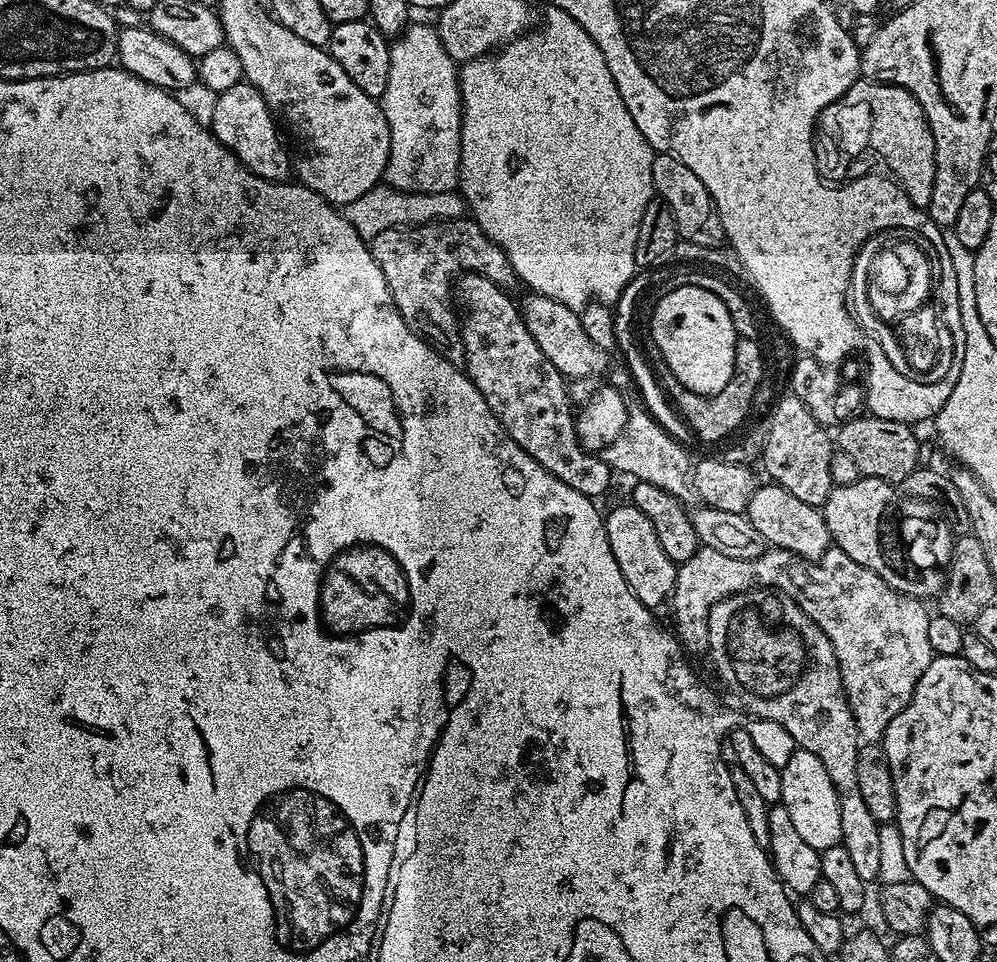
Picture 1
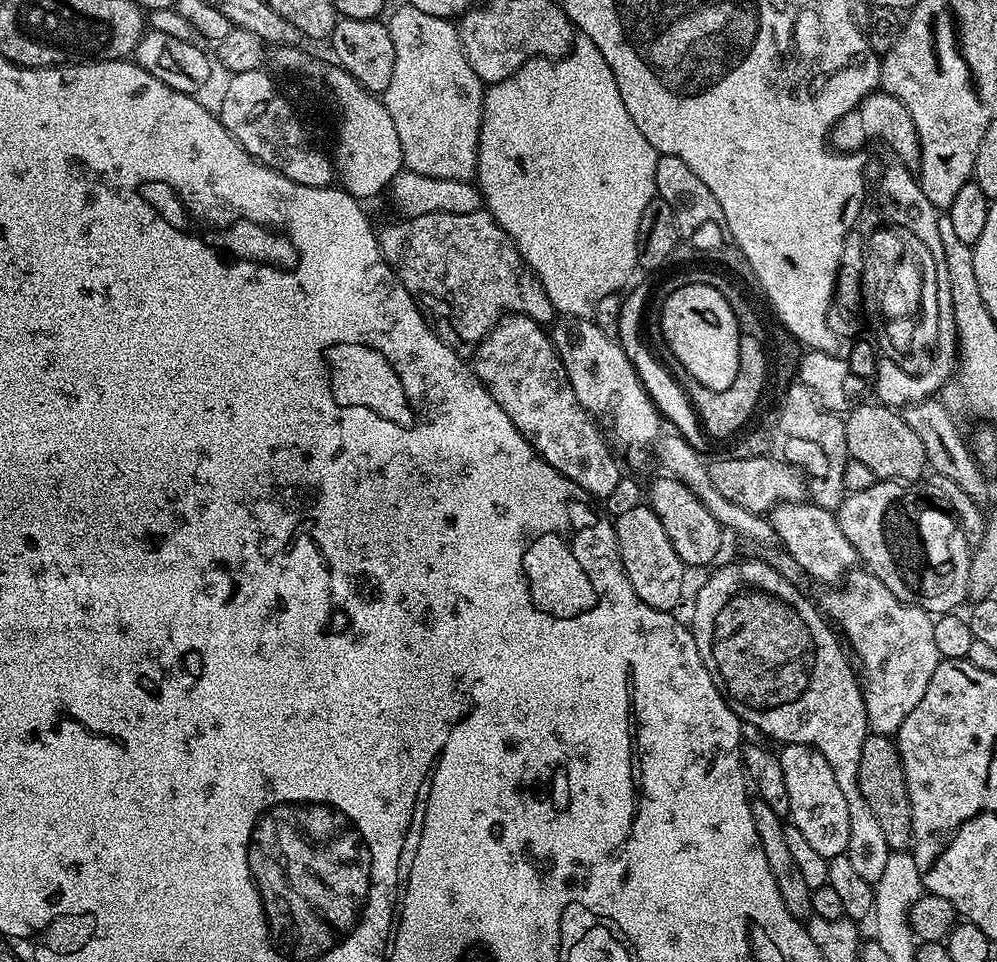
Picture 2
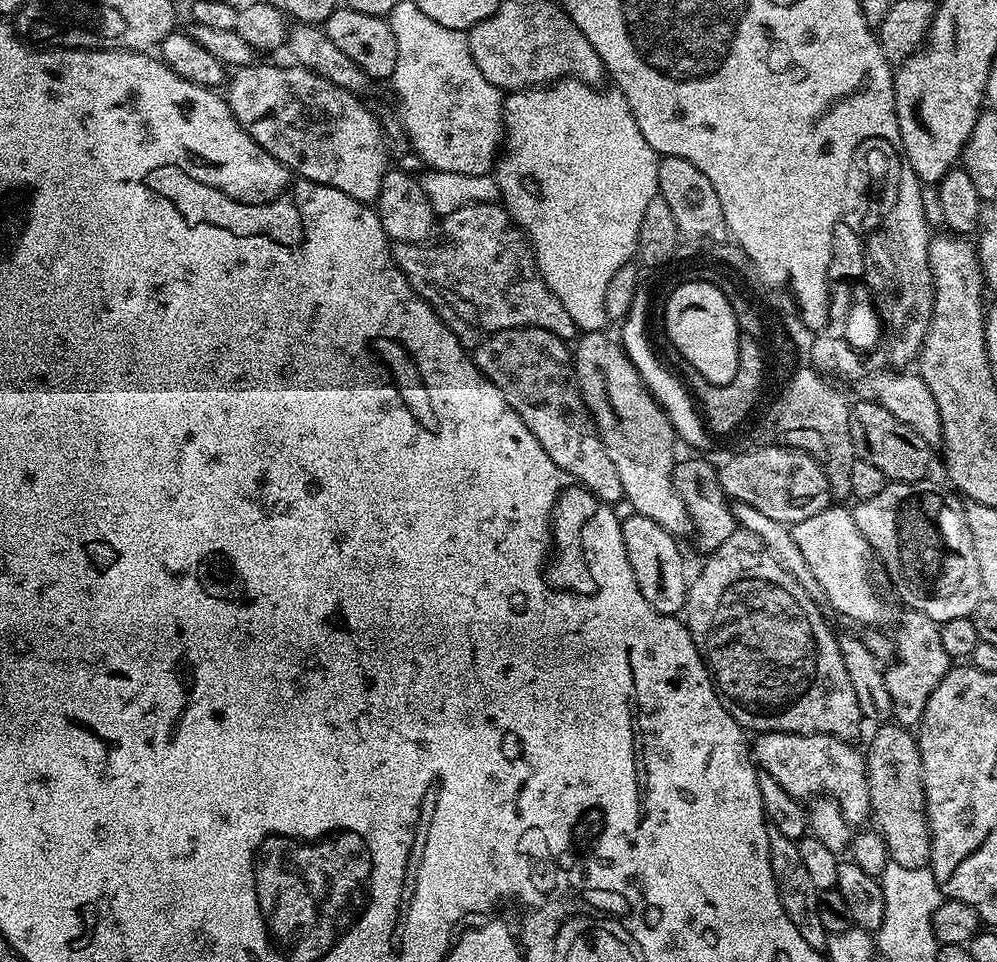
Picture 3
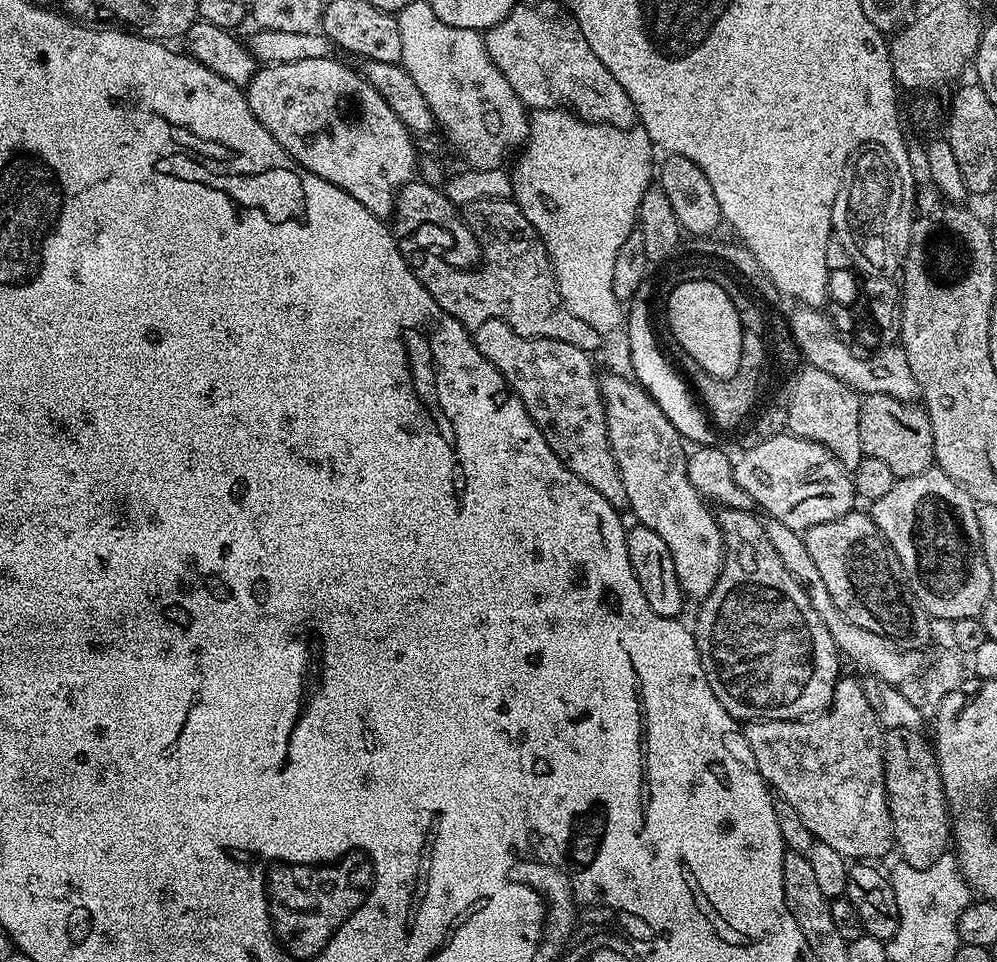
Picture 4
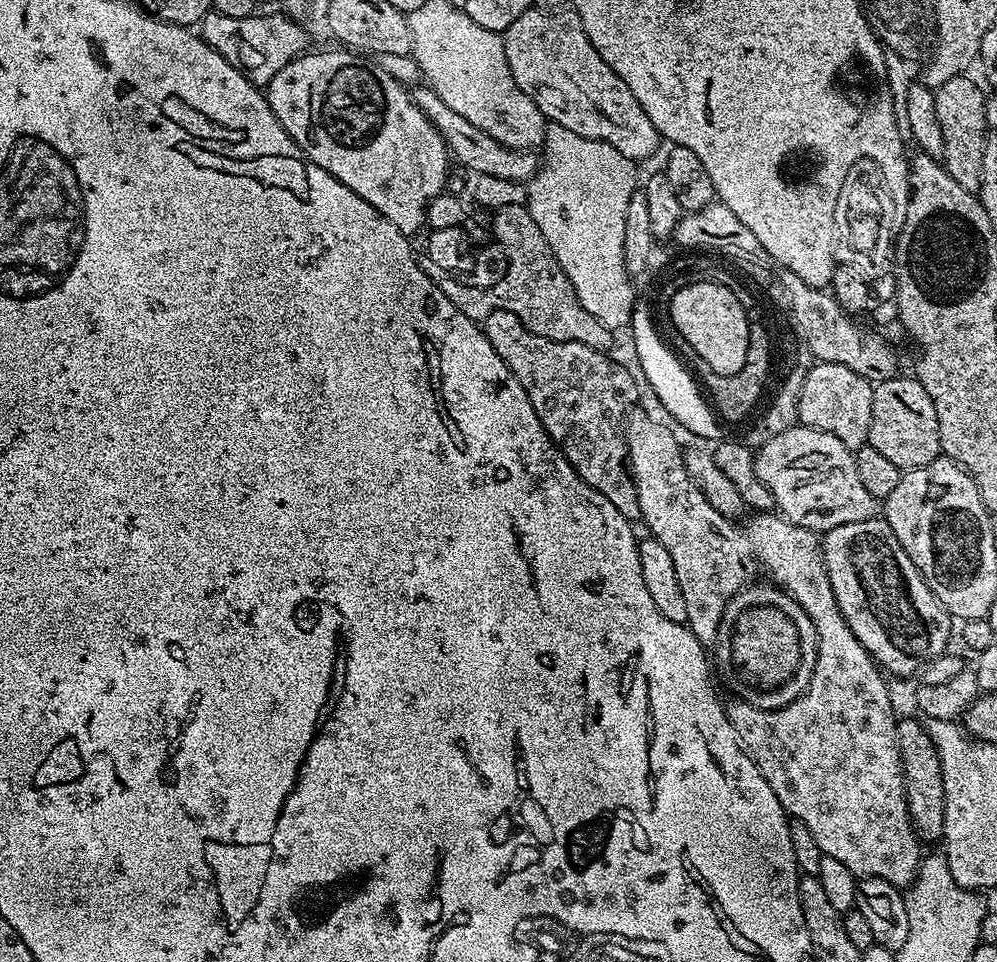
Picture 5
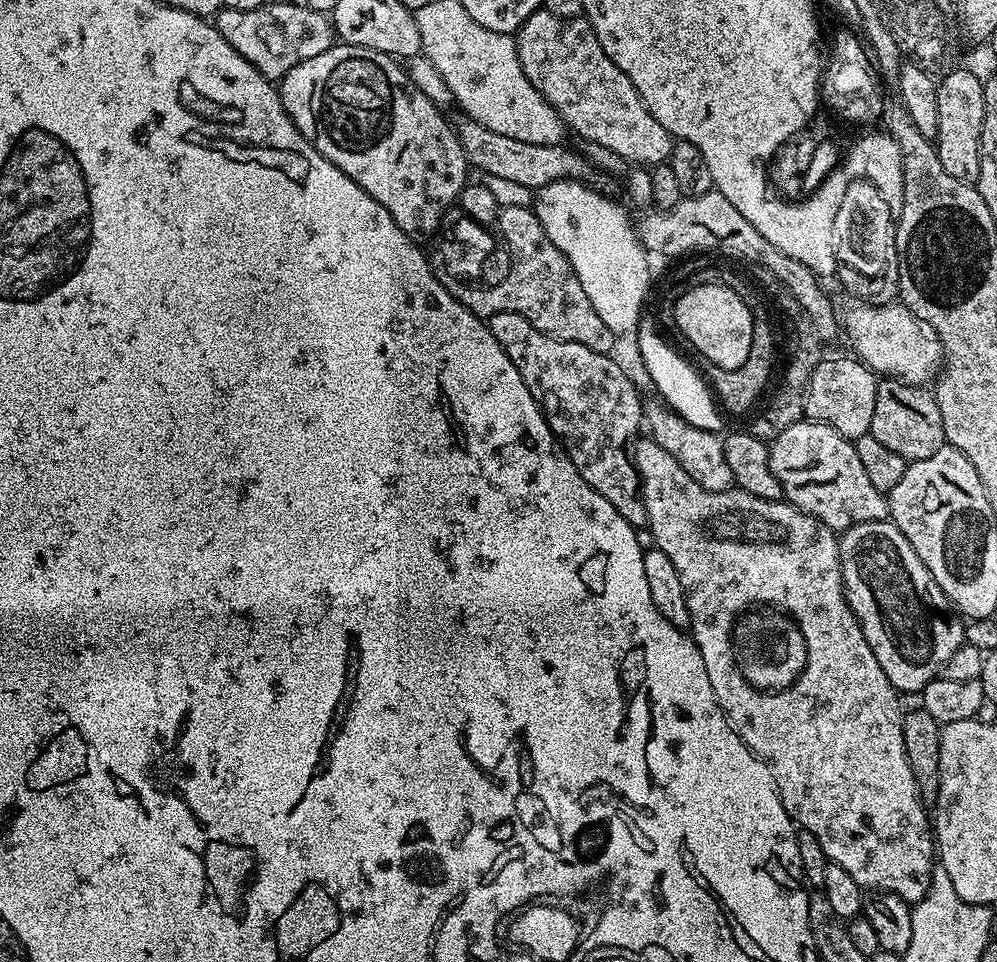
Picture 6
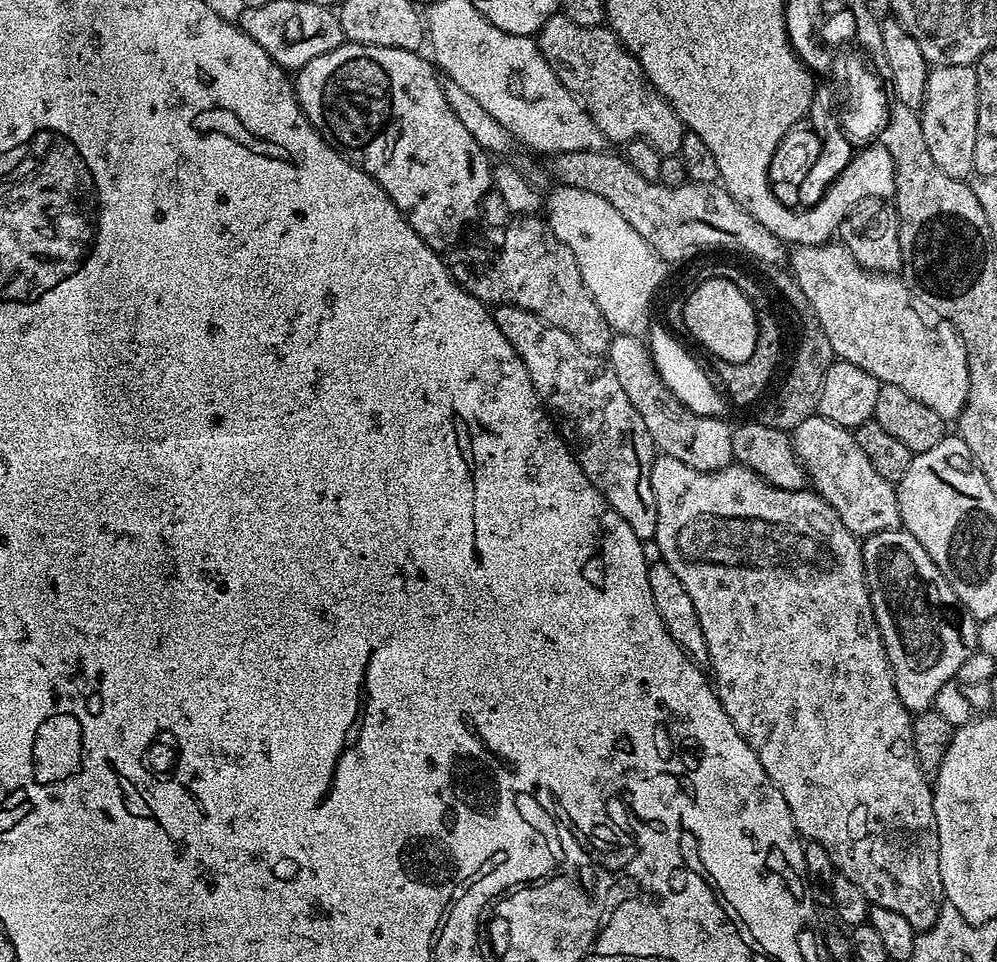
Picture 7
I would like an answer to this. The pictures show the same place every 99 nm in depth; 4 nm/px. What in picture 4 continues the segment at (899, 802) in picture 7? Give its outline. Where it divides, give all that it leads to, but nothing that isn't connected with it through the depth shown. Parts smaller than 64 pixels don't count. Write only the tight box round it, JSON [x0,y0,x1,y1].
[599,372,893,862]

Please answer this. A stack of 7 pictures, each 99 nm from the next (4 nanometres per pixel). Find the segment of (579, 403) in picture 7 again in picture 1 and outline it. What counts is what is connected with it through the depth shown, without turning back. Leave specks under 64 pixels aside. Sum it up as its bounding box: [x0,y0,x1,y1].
[454,272,614,498]

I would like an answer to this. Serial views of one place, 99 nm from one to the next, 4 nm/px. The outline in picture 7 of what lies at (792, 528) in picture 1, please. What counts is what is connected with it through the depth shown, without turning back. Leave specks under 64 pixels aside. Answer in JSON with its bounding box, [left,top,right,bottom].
[860,530,977,714]

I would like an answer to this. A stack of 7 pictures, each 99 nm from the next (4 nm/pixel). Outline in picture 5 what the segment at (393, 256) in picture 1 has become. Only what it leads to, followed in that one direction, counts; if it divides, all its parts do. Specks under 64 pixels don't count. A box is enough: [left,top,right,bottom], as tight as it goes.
[443,204,613,353]

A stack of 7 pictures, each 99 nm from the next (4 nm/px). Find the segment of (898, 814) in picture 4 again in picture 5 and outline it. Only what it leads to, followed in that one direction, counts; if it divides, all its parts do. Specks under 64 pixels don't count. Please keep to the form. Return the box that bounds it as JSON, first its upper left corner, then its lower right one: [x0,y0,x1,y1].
[896,719,944,841]

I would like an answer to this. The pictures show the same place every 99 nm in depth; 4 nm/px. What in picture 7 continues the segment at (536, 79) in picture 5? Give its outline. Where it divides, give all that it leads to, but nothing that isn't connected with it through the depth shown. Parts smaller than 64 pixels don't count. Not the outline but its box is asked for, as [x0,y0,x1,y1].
[538,14,685,156]

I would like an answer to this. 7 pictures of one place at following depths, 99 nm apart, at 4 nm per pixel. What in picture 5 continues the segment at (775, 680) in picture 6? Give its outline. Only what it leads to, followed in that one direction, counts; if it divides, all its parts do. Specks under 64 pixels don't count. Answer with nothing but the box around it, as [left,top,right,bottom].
[714,583,816,708]

